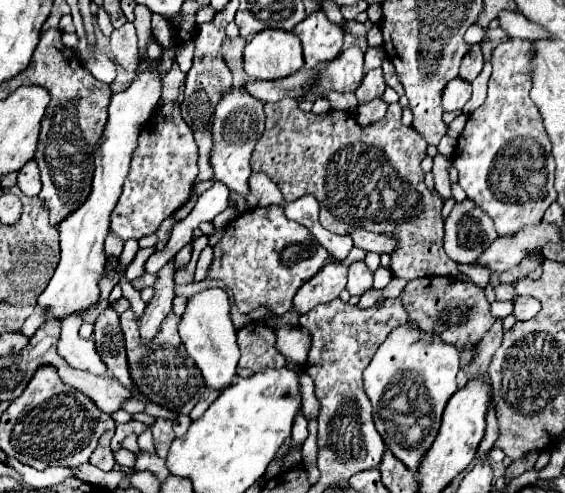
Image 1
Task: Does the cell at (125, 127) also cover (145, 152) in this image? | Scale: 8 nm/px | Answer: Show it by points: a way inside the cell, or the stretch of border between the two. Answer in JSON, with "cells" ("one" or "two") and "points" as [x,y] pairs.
{"cells":"two","points":[[118,200],[130,170],[132,155],[136,147],[138,147],[139,136],[141,136],[145,124],[152,118],[154,111],[161,103]]}

